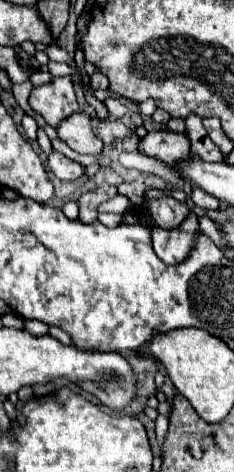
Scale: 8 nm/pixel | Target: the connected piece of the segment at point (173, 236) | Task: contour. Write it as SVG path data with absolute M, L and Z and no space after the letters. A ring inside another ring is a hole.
M191 212L189 218L175 230L163 230L153 224L153 248L155 254L169 266L183 262L189 256L191 242L199 234L197 216Z

